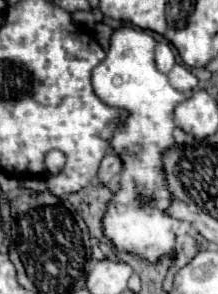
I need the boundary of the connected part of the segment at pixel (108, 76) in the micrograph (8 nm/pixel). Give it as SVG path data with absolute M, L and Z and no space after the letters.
M121 26L111 34L109 52L107 52L105 60L93 68L93 78L91 78L95 94L105 104L119 106L129 112L125 126L119 128L119 132L115 132L115 136L111 140L113 150L123 152L125 164L123 164L123 172L121 172L121 190L113 196L113 200L107 208L105 220L103 220L105 236L111 238L117 248L139 254L141 258L149 260L151 264L157 262L161 256L175 258L175 232L181 222L165 216L167 204L171 204L171 192L167 188L167 182L163 176L163 164L159 164L159 156L161 156L163 148L171 148L171 144L175 142L173 140L173 128L175 128L173 110L177 104L187 100L187 94L181 90L175 90L169 84L167 76L157 70L155 60L153 60L153 48L155 48L155 38L149 32L131 28L131 26Z

